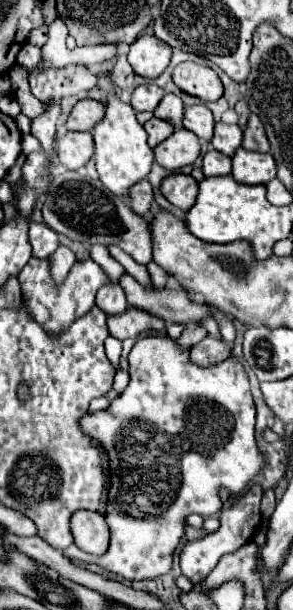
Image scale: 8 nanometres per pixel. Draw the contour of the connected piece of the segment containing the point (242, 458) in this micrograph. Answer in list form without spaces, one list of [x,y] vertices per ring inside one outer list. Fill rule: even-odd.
[[[161,334],[161,336],[145,336],[141,340],[137,340],[137,344],[133,346],[131,354],[128,356],[129,367],[128,372],[131,374],[129,386],[109,404],[107,410],[97,410],[97,412],[87,412],[81,420],[79,426],[81,430],[99,442],[99,446],[105,450],[107,458],[109,458],[109,492],[107,492],[107,508],[105,508],[105,522],[111,530],[111,542],[109,548],[103,556],[89,556],[77,550],[77,546],[69,546],[63,554],[69,556],[71,560],[81,560],[81,562],[93,562],[97,566],[101,566],[103,570],[109,570],[113,574],[123,576],[125,580],[133,582],[133,580],[153,580],[159,578],[167,572],[171,572],[173,566],[173,554],[177,550],[177,544],[181,542],[181,538],[185,536],[185,518],[189,514],[201,514],[205,516],[213,516],[221,510],[221,496],[219,490],[227,490],[229,496],[241,494],[247,484],[259,474],[263,472],[263,468],[267,466],[267,456],[259,450],[257,446],[257,438],[255,438],[255,404],[251,400],[251,390],[249,390],[249,380],[247,380],[247,372],[243,370],[241,362],[235,358],[227,358],[225,362],[217,364],[217,366],[209,366],[209,368],[199,368],[189,360],[189,352],[181,350],[169,336]]]

